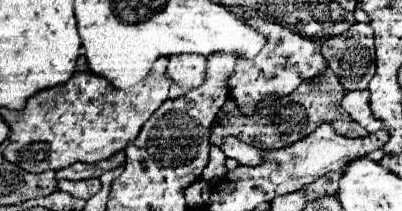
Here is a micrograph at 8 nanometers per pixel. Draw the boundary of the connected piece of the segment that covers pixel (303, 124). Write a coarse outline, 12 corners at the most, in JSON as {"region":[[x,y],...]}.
{"region":[[330,68],[286,98],[266,98],[250,118],[228,100],[210,142],[232,134],[282,148],[330,124],[366,136],[338,106],[344,88]]}

